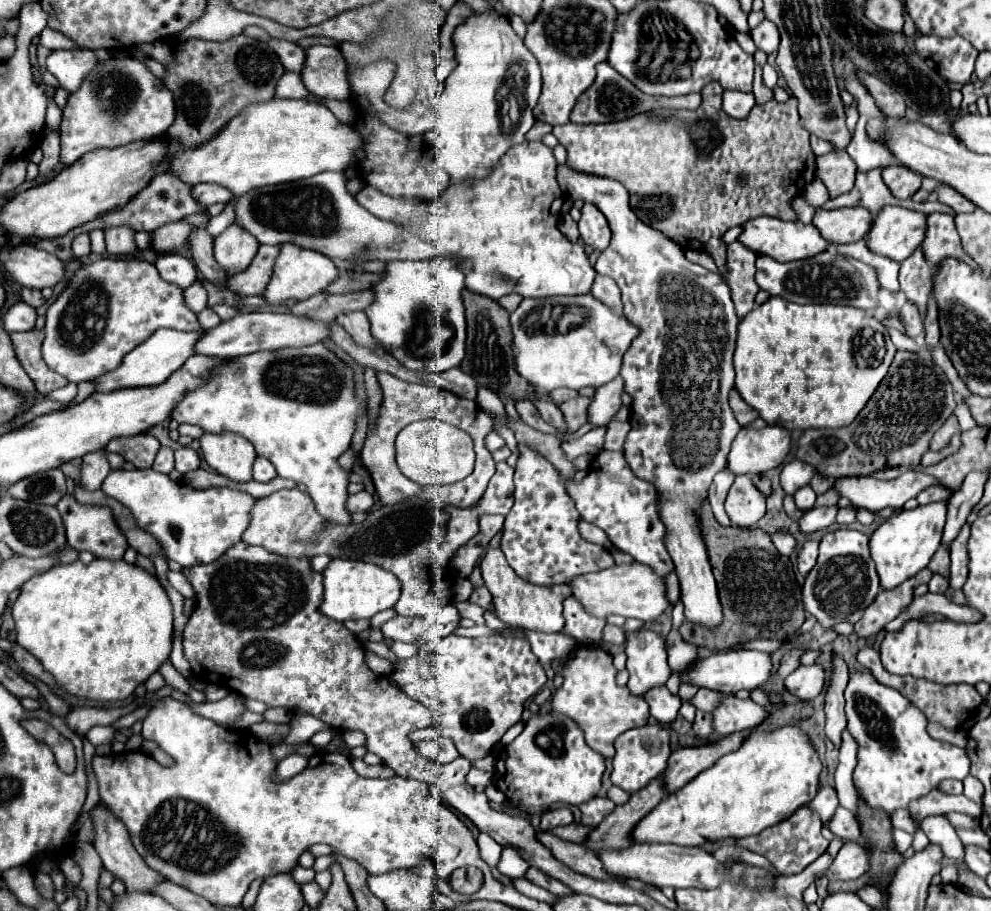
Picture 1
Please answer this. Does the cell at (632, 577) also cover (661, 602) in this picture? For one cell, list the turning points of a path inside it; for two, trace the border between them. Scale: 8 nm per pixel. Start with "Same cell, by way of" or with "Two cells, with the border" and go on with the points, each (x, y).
Same cell, by way of (654, 594)

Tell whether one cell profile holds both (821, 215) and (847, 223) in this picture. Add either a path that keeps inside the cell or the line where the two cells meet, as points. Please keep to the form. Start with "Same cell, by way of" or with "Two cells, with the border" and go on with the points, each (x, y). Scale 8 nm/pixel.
Same cell, by way of (834, 217)

